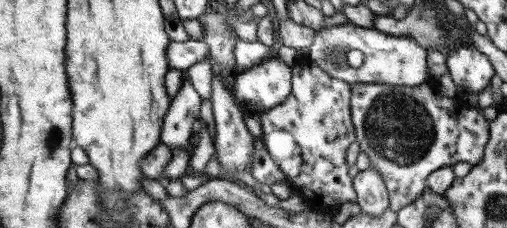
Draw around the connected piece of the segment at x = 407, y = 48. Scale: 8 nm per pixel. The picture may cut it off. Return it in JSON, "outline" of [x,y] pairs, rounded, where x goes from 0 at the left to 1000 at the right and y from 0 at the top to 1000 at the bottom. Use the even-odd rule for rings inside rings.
{"outline":[[[665,105],[623,140],[609,206],[607,250],[621,268],[653,338],[665,338],[690,368],[771,368],[777,377],[822,382],[834,360],[858,364],[844,276],[844,215],[811,158],[773,158],[736,123],[700,105]],[[692,215],[706,215],[718,263],[710,294],[692,294],[684,241]]]}

